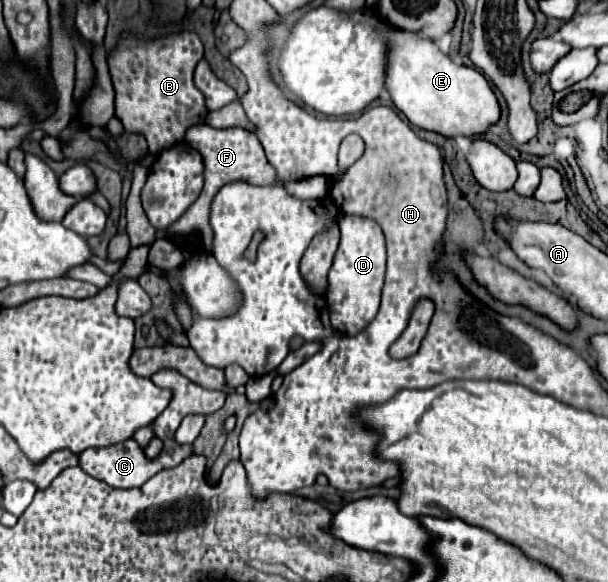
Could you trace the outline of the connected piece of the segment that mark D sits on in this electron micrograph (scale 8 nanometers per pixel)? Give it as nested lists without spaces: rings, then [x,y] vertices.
[[[340,215],[338,227],[342,231],[340,247],[330,269],[330,287],[328,287],[328,309],[330,323],[336,333],[354,335],[360,333],[378,313],[380,293],[386,273],[386,243],[380,225],[368,217]]]

